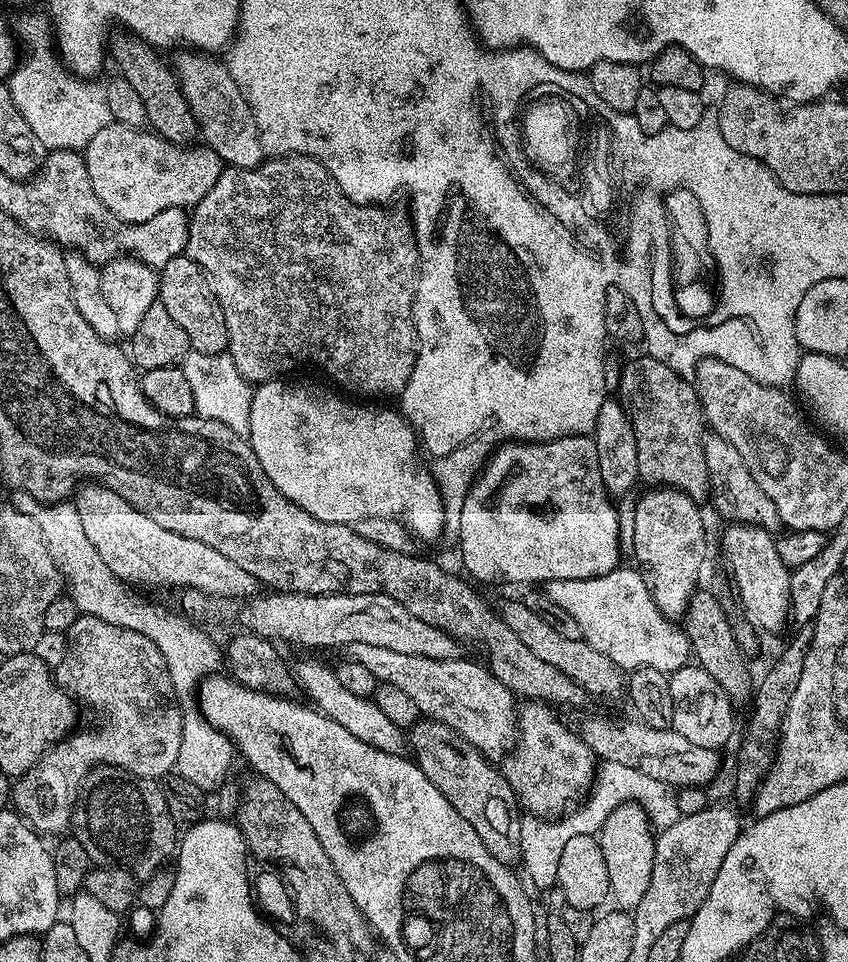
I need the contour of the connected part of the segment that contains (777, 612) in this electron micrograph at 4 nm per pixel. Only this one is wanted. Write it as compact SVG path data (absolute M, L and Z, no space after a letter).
M729 523L720 548L724 551L724 564L728 567L728 576L736 587L736 596L740 599L740 608L753 629L764 632L776 632L784 623L789 623L790 578L791 571L782 558L778 558L777 537L769 529L758 524Z

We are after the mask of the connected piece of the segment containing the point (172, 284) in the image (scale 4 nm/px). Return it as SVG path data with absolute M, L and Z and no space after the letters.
M186 254L178 258L170 258L164 268L159 269L160 295L158 302L166 306L166 311L182 330L186 330L188 347L198 354L227 353L228 331L226 318L222 314L222 306L212 289L208 275Z

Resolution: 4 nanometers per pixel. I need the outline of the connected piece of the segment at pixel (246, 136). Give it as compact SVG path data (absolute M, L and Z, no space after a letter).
M180 51L175 53L177 56L176 64L174 60L174 71L176 79L180 82L182 94L194 114L196 126L202 140L204 136L203 143L207 145L207 147L213 148L213 150L220 155L220 159L224 161L225 165L233 168L257 168L257 166L263 164L266 159L266 153L262 146L258 122L254 122L254 114L250 110L250 106L246 102L242 90L238 90L238 82L234 82L234 78L230 78L227 67L225 67L221 61L220 64L216 61L219 59L209 58L199 51Z

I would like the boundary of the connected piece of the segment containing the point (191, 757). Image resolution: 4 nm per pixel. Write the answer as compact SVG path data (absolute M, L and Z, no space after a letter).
M13 491L11 495L11 507L22 510L22 514L30 514L30 518L38 522L38 530L42 530L46 550L50 550L50 558L54 558L54 566L58 566L63 583L76 604L77 613L97 616L119 628L134 630L150 638L150 642L154 642L154 646L162 650L162 658L166 658L166 670L172 679L175 699L179 703L180 711L184 713L182 746L178 746L175 775L186 778L186 782L194 782L194 786L198 786L198 790L205 794L218 791L228 776L228 767L232 764L232 756L234 757L234 745L200 711L198 689L202 682L221 671L221 645L219 648L200 629L203 627L189 622L183 615L171 616L168 612L159 612L158 609L151 608L146 601L131 596L127 592L129 589L122 586L122 582L110 570L110 566L102 562L102 557L99 556L98 550L94 550L90 538L86 538L86 530L82 530L82 520L75 503L41 504L25 492Z

